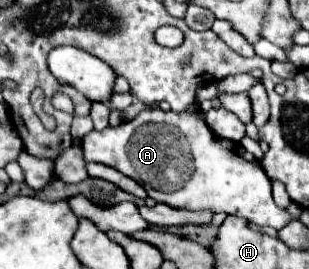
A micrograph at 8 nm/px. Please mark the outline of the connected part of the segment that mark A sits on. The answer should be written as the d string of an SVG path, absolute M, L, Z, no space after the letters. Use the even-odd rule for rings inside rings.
M151 106L145 108L141 114L137 114L133 120L123 122L115 128L107 126L101 132L97 130L89 132L81 140L81 148L85 162L99 162L119 170L121 174L139 182L151 198L169 204L171 208L183 208L189 212L213 212L213 214L223 212L229 216L245 218L247 222L257 226L271 226L275 230L283 228L291 220L291 216L273 202L271 180L263 172L259 160L253 154L249 154L241 144L223 138L219 140L197 112L175 114L175 112L163 112L159 106Z

